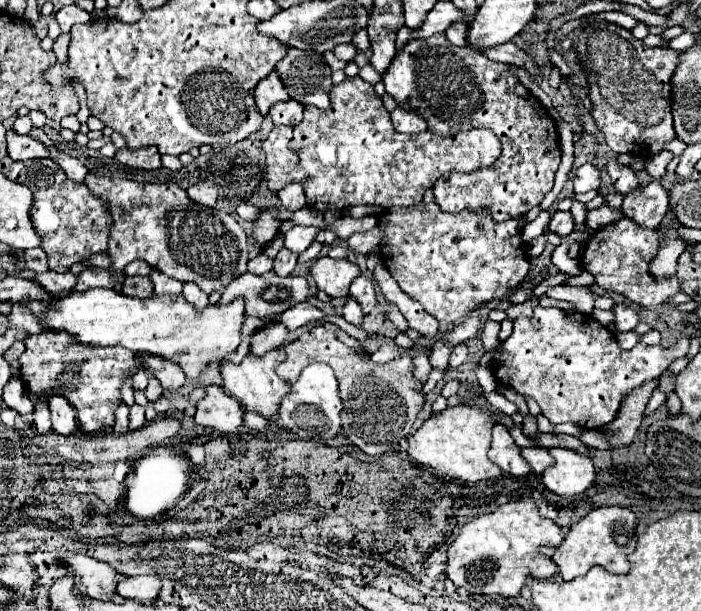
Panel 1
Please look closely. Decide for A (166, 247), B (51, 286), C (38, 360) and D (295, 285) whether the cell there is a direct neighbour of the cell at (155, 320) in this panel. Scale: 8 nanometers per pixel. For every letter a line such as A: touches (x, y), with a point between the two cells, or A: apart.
A: touches (92, 287)
B: touches (63, 293)
C: touches (90, 346)
D: touches (235, 300)

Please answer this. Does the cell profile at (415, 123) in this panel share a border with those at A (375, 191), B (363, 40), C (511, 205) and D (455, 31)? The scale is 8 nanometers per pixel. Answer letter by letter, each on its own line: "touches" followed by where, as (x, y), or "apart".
A: touches (402, 132)
B: apart
C: touches (416, 113)
D: apart

